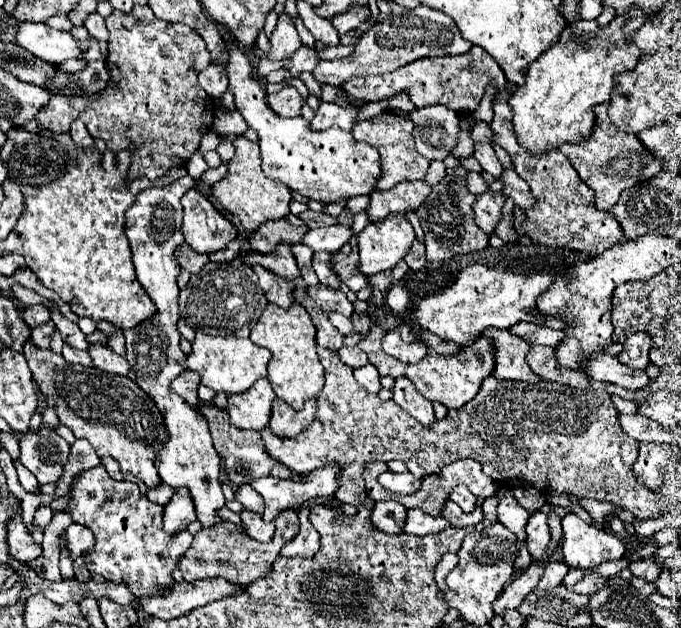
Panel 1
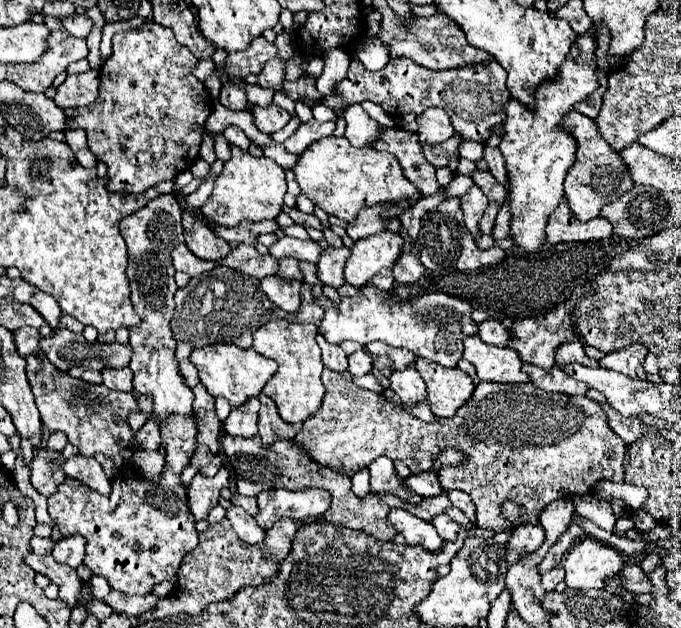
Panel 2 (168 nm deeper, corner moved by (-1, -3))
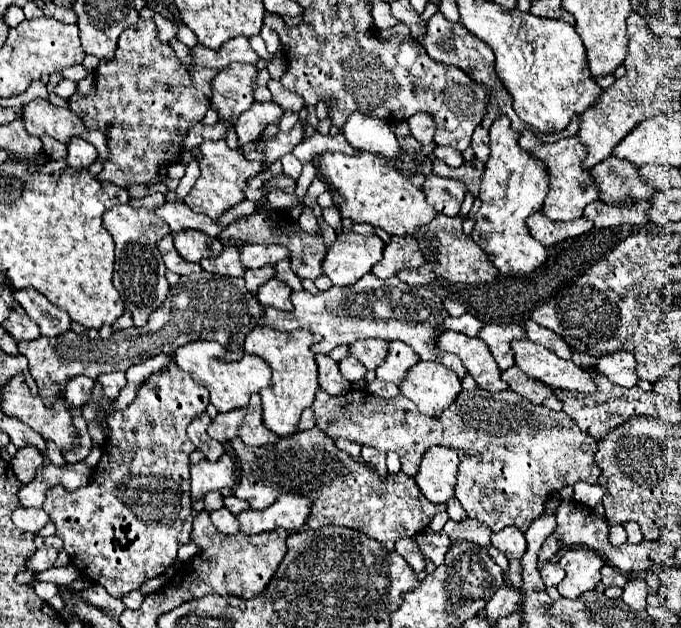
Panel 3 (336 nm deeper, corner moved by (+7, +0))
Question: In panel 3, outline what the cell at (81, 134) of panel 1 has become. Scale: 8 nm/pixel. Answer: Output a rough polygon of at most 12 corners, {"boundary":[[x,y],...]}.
{"boundary":[[79,137],[67,143],[67,163],[87,169],[97,159],[91,143]]}

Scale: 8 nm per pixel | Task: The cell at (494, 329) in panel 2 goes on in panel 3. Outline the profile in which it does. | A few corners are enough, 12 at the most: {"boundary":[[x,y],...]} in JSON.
{"boundary":[[471,313],[447,317],[445,331],[475,337],[483,323]]}

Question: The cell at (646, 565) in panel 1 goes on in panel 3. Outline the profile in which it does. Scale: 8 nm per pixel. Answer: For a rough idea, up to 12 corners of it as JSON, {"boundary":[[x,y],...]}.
{"boundary":[[611,565],[601,569],[605,587],[625,587],[627,577]]}

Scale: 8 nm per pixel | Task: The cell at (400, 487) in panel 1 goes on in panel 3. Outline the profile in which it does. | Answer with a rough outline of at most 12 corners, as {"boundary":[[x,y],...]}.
{"boundary":[[431,447],[415,475],[433,503],[453,497],[465,453]]}

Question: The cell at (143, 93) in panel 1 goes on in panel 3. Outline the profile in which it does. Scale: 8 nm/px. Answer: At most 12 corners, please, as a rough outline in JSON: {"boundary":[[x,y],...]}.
{"boundary":[[157,25],[121,33],[69,97],[107,137],[97,179],[155,183],[209,99]]}

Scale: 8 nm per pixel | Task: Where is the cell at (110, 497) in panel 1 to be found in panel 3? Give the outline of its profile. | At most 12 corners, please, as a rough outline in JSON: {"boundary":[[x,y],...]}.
{"boundary":[[175,363],[107,417],[89,483],[43,509],[123,597],[189,543],[185,429],[209,393]]}

